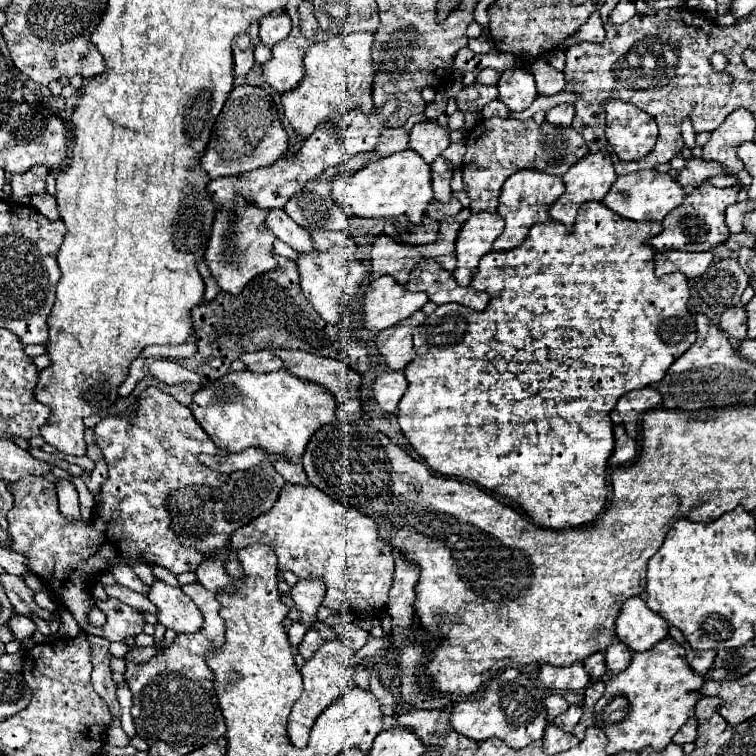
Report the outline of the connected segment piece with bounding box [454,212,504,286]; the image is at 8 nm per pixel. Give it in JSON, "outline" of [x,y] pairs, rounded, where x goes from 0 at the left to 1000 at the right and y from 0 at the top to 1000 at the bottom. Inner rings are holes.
{"outline":[[[630,280],[614,294],[603,315],[606,352],[601,368],[608,378],[622,378],[635,341],[651,331],[651,323],[664,304],[667,291],[661,291],[661,283],[656,280]]]}

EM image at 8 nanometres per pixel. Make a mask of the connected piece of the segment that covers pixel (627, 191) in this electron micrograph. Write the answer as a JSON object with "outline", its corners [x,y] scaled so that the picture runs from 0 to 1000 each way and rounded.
{"outline":[[[865,222],[817,233],[815,241],[810,243],[810,251],[796,265],[796,270],[804,272],[807,278],[812,278],[815,283],[820,283],[831,291],[841,291],[841,294],[854,294],[854,291],[873,294],[889,275],[899,272],[902,267],[905,267],[905,249],[899,246],[899,241],[894,241],[884,228],[876,230]]]}

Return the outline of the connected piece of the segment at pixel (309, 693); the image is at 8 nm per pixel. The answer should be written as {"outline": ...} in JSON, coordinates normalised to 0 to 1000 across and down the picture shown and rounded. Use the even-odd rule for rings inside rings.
{"outline":[[[437,847],[437,849],[429,849],[429,854],[423,854],[418,860],[418,865],[399,881],[397,892],[402,897],[402,913],[386,937],[384,958],[381,958],[381,976],[392,989],[402,989],[407,984],[410,963],[415,960],[423,942],[468,907],[468,899],[466,899],[466,892],[471,884],[468,868],[471,865],[466,860],[460,860],[460,854],[455,854],[455,849]]]}

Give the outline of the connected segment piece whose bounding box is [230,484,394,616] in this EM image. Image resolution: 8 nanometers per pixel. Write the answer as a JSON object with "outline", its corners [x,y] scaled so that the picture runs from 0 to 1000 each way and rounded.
{"outline":[[[378,640],[370,651],[370,659],[352,680],[336,685],[323,698],[312,701],[304,712],[307,725],[320,725],[328,720],[357,720],[368,735],[368,754],[384,754],[394,765],[423,762],[431,772],[431,788],[426,802],[434,802],[450,812],[460,815],[489,815],[508,807],[513,780],[519,775],[521,759],[521,728],[519,722],[500,712],[500,696],[489,683],[476,680],[474,675],[444,664],[415,643],[389,643]]]}

